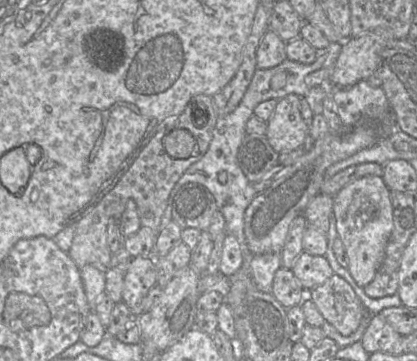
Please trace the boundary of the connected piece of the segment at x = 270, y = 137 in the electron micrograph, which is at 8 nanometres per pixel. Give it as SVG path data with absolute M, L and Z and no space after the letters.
M290 94L278 99L274 112L266 121L265 137L278 153L303 149L310 142L309 127L300 111L301 97Z

